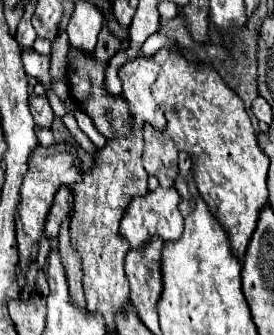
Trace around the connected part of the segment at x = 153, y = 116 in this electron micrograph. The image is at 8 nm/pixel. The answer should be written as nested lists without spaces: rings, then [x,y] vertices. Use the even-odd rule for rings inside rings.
[[[135,58],[121,66],[119,78],[123,82],[121,96],[129,102],[135,124],[143,126],[145,122],[149,122],[161,130],[165,126],[165,116],[163,112],[159,112],[151,96],[151,84],[155,82],[157,72],[159,66],[151,58]]]

